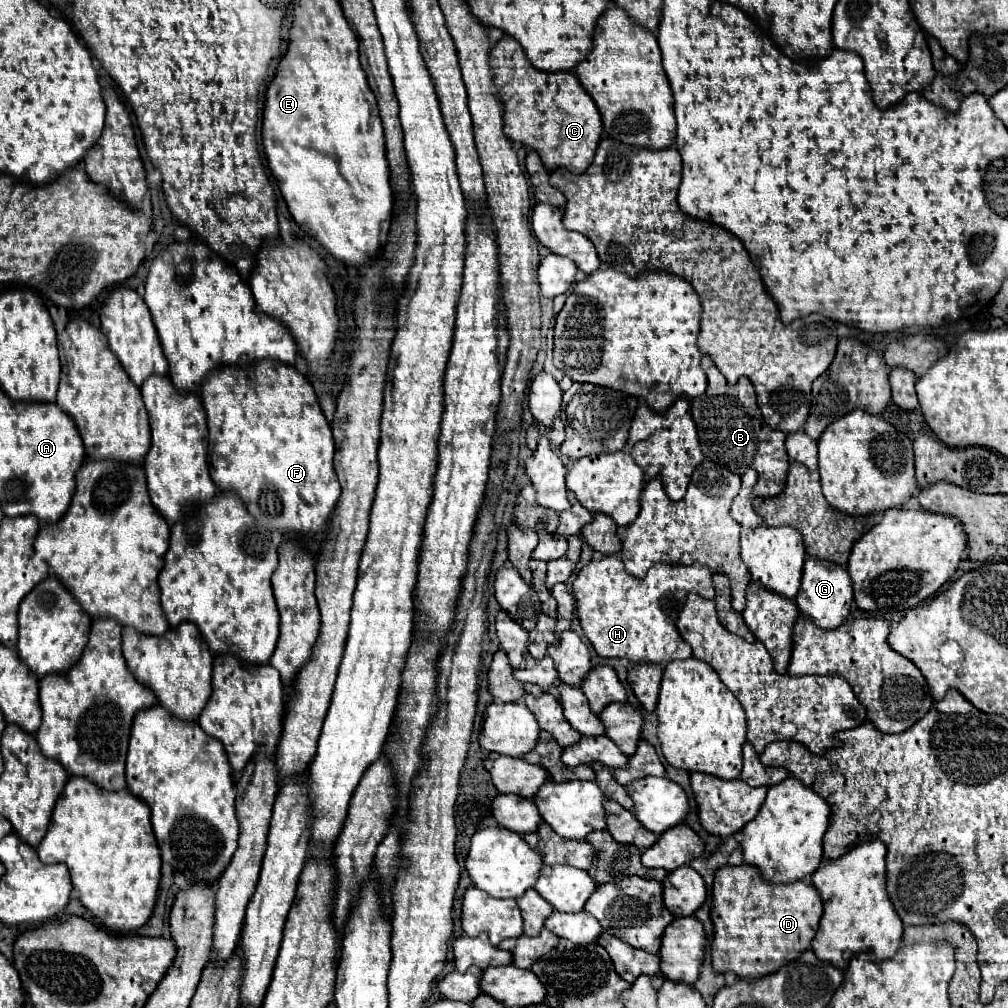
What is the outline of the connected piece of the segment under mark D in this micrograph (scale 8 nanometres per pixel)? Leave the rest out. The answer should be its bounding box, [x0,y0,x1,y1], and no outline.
[711,863,823,979]

